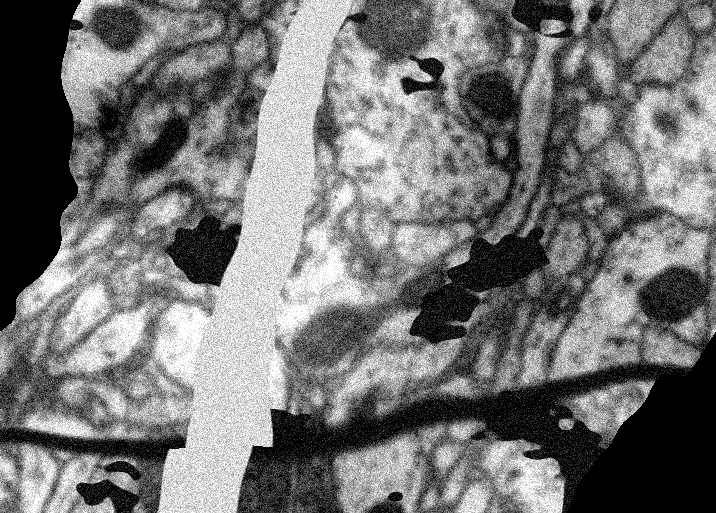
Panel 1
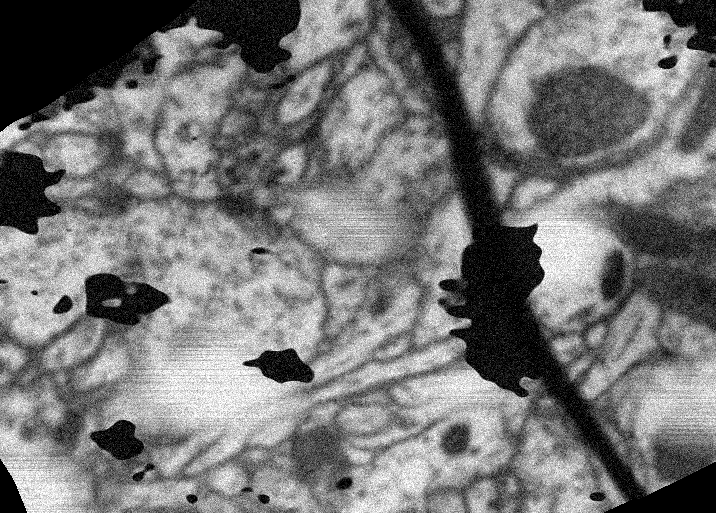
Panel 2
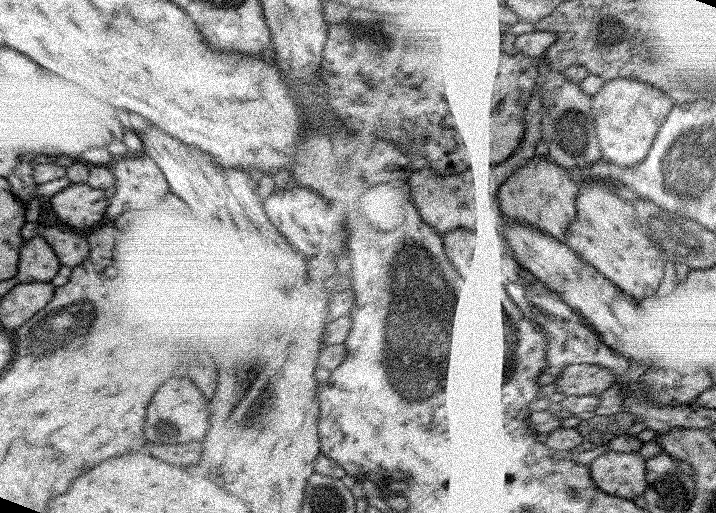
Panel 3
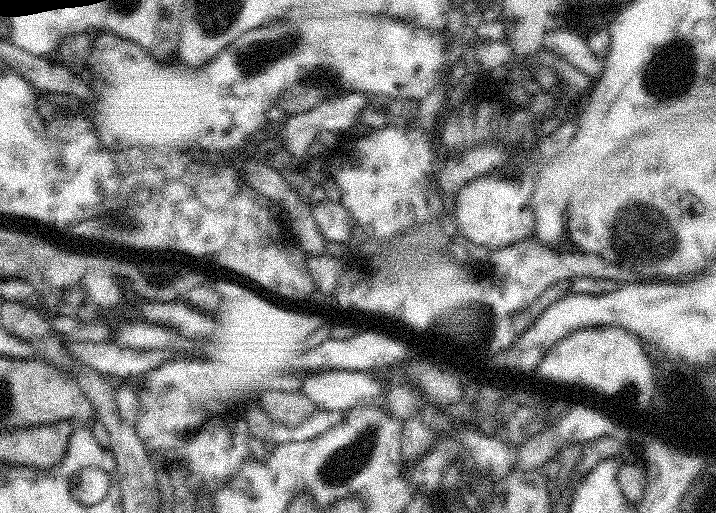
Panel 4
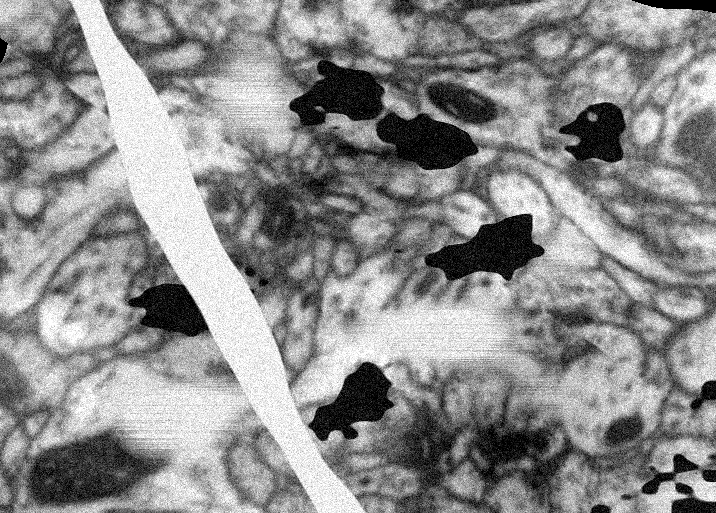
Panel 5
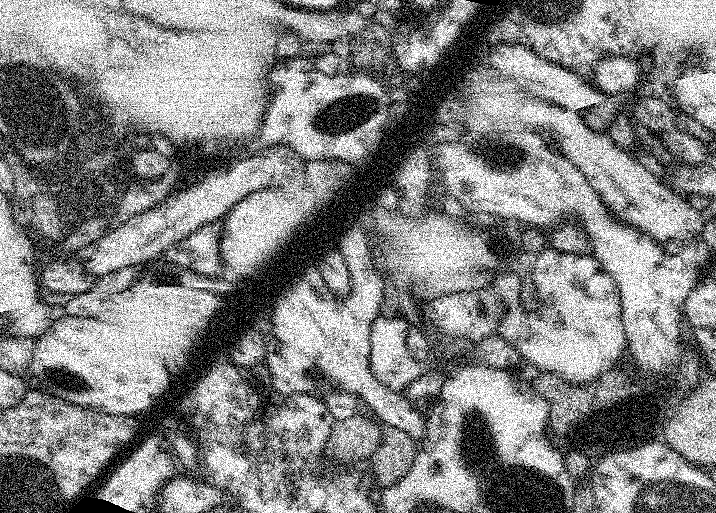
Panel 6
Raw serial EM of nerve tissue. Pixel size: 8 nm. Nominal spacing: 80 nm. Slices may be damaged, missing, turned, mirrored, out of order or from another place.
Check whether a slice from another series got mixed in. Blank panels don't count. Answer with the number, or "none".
3

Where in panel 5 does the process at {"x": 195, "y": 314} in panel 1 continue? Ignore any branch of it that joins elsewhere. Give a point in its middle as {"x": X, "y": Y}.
{"x": 528, "y": 208}

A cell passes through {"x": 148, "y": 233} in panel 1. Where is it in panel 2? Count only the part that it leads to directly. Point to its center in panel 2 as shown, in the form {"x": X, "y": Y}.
{"x": 306, "y": 90}

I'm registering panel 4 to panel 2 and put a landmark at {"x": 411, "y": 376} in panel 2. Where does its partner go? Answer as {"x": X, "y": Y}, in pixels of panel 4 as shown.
{"x": 342, "y": 370}

